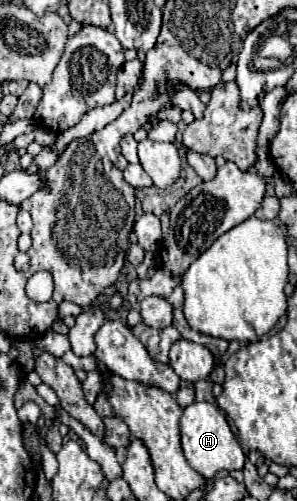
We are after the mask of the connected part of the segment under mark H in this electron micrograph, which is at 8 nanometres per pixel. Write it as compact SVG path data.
M194 401L192 405L188 405L180 419L180 433L182 433L182 449L184 449L186 461L204 479L212 479L218 471L234 471L234 469L244 467L246 455L244 455L240 443L236 441L234 433L230 431L226 415L212 403Z

